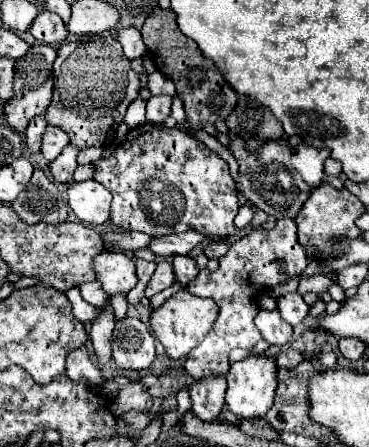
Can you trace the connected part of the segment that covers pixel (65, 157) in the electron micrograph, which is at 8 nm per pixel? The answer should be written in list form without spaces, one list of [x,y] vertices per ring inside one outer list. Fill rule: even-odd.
[[[70,144],[70,146],[64,148],[64,152],[56,160],[50,162],[50,172],[52,172],[56,182],[66,182],[66,184],[72,182],[72,174],[78,166],[76,156],[78,156],[78,150]]]

